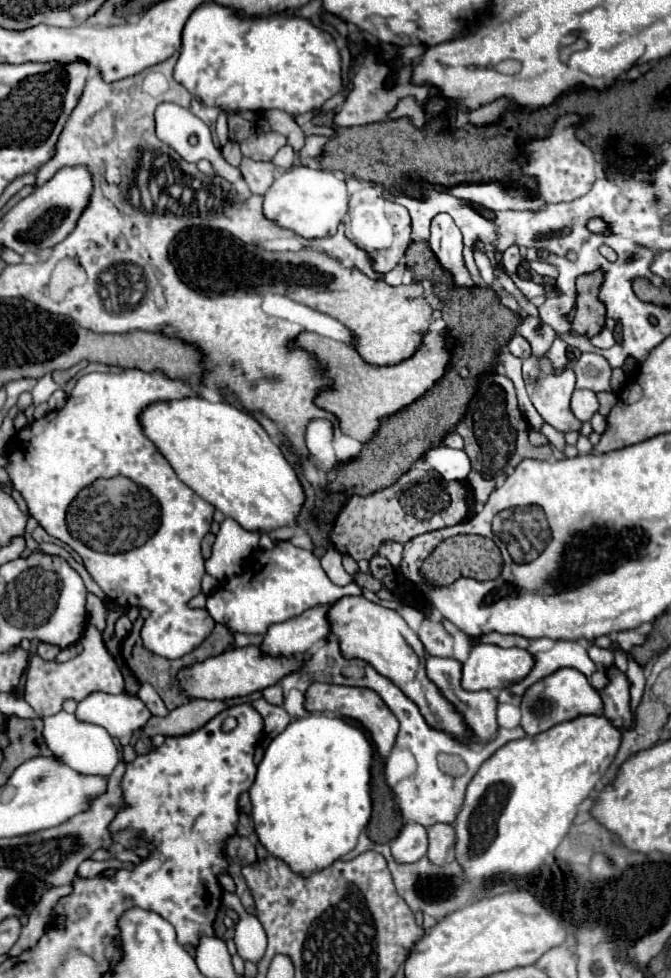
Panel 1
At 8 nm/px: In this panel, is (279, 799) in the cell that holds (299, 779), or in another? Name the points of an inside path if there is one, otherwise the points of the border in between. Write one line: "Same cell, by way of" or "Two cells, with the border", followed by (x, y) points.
Same cell, by way of (284, 785)

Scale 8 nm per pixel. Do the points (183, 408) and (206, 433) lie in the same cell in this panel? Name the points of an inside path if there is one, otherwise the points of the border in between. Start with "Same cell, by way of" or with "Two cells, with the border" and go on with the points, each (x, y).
Same cell, by way of (192, 419)

